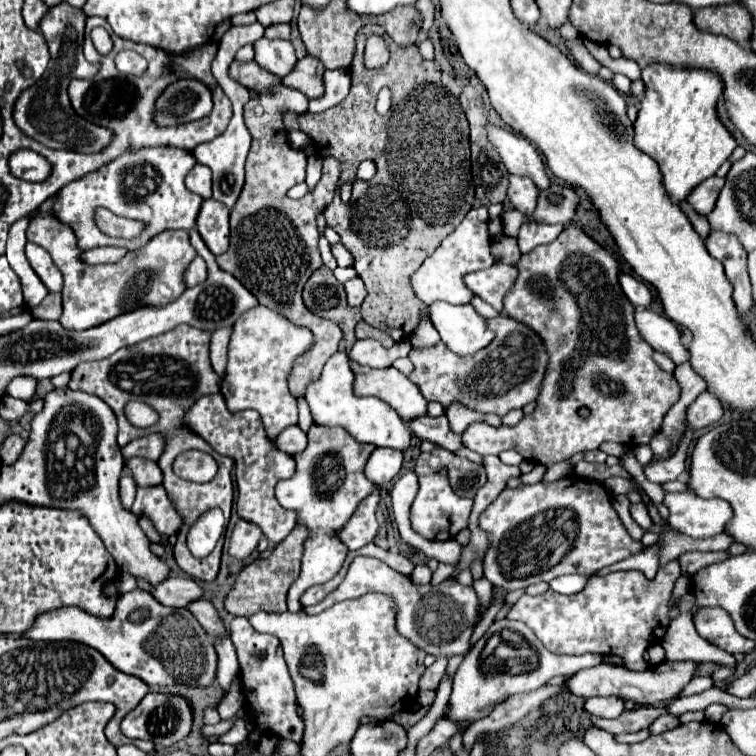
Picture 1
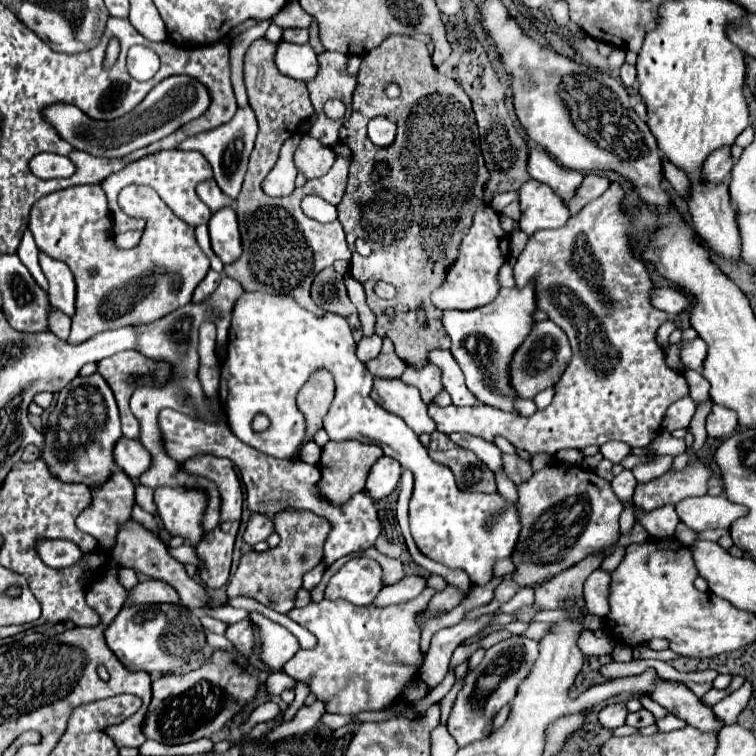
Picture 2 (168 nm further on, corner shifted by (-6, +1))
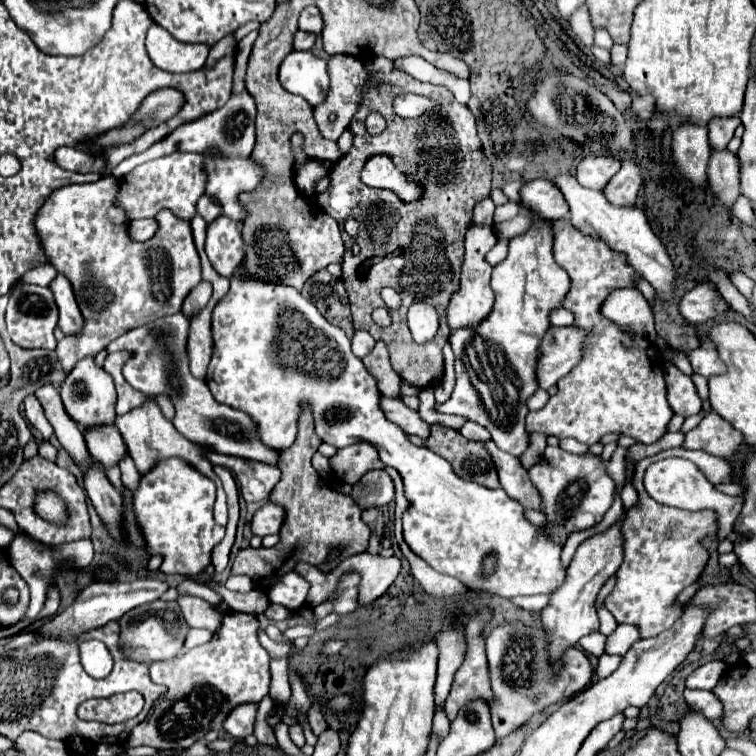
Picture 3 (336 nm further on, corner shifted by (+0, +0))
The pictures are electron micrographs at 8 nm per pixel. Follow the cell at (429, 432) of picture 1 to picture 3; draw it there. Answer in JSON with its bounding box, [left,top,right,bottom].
[484,440,540,510]

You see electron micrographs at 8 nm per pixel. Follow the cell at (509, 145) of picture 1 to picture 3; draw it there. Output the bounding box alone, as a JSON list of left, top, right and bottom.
[552,174,676,300]

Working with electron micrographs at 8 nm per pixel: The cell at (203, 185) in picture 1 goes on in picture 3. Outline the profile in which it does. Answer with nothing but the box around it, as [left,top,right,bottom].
[198,194,222,222]

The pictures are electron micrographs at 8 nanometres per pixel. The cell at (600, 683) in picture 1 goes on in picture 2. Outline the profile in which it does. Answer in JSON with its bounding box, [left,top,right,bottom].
[648,681,724,733]

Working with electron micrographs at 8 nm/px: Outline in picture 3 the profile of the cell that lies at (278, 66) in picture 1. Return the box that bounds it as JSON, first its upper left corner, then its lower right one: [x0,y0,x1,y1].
[280,50,328,106]

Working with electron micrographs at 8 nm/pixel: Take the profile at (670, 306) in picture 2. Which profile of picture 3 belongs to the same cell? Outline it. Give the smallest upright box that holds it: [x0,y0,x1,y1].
[678,284,726,322]

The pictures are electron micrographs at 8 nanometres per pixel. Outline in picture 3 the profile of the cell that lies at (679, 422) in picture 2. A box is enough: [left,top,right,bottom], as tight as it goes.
[664,364,702,418]

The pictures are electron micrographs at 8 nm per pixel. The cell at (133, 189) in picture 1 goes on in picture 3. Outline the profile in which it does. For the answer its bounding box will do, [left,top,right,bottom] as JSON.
[116,152,208,222]

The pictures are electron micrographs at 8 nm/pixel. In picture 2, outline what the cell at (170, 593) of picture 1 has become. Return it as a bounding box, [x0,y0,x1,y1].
[126,579,178,605]

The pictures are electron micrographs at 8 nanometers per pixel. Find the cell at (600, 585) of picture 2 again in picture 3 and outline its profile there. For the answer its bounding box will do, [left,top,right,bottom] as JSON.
[598,606,618,636]

